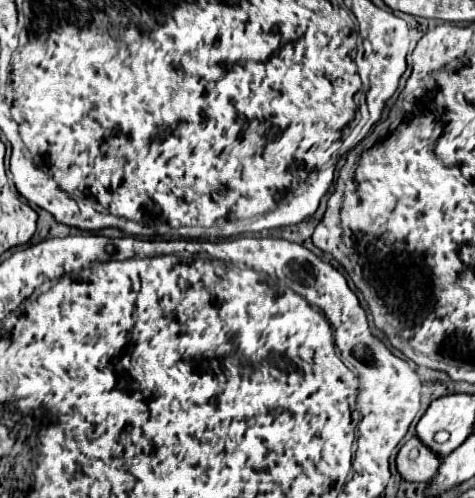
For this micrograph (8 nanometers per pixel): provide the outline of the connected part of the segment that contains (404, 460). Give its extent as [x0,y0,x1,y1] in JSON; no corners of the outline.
[397,436,443,482]

